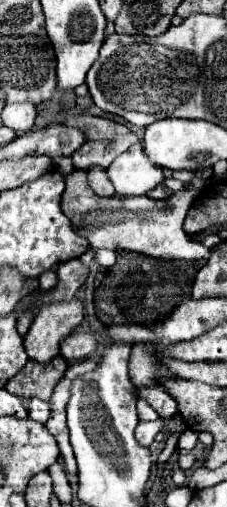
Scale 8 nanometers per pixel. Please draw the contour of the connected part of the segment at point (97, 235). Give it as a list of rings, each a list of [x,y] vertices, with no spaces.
[[[73,170],[65,182],[67,188],[63,192],[61,210],[71,220],[73,230],[91,242],[91,248],[133,250],[165,260],[173,258],[201,260],[211,256],[211,250],[207,246],[191,244],[191,240],[183,232],[183,220],[197,194],[191,186],[183,186],[179,192],[175,192],[165,200],[153,200],[147,196],[101,198],[91,190],[85,170]]]

